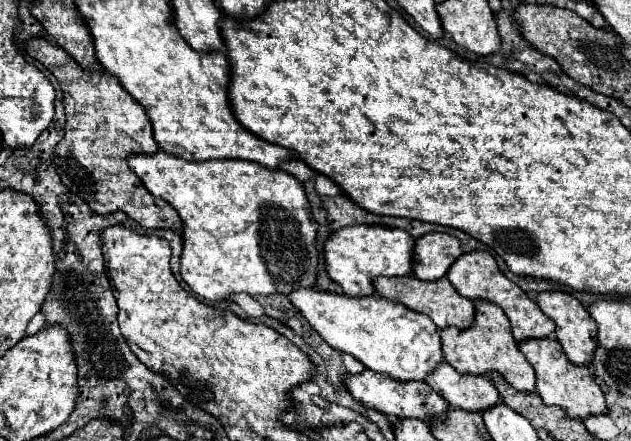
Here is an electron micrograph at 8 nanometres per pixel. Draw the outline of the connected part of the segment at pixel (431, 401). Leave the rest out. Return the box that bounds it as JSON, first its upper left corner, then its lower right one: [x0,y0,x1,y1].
[342,369,448,421]

